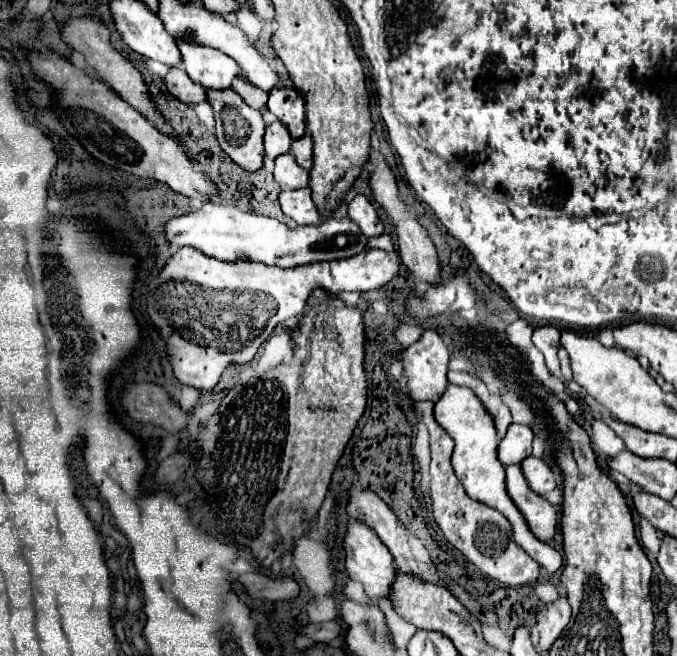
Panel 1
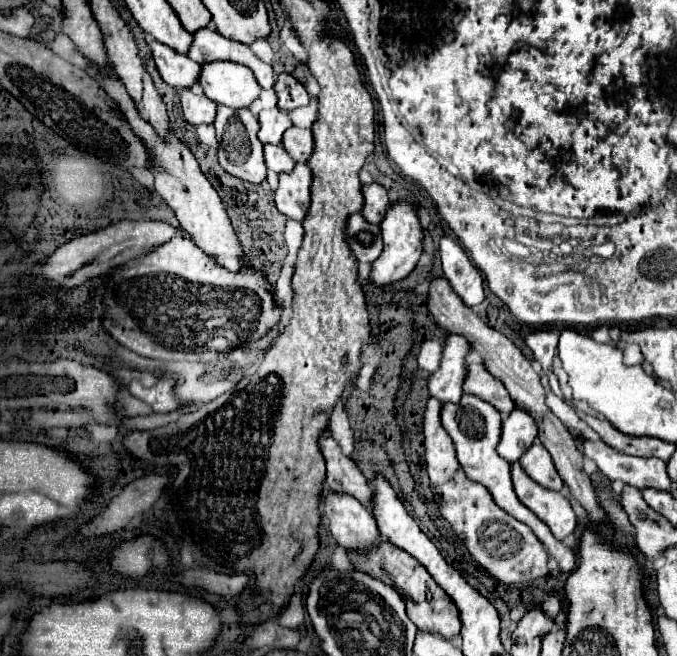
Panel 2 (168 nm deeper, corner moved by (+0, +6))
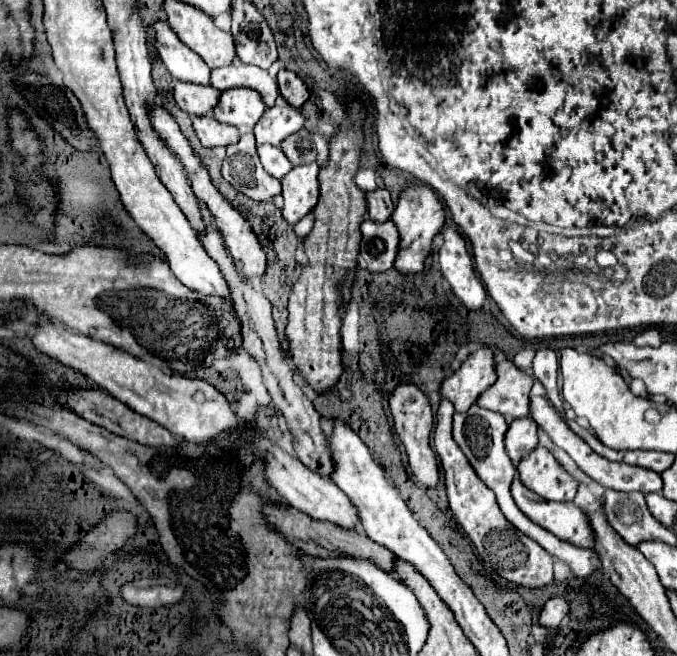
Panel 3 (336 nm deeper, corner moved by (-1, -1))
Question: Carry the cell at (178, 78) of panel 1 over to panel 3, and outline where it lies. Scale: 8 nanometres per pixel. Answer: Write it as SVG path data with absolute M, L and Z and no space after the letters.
M210 115L192 117L192 125L204 147L216 147L216 145L226 147L238 141L240 137L240 131L234 129L234 125L222 125L220 121L214 121L214 117Z

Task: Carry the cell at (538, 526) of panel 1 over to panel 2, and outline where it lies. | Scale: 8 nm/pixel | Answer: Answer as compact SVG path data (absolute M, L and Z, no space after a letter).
M519 462L511 464L511 476L517 498L551 528L555 538L563 540L565 536L575 532L577 516L571 508L571 502L565 496L533 482Z

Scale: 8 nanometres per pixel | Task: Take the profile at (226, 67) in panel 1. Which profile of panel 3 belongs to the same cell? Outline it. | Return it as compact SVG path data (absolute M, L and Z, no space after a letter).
M232 87L220 93L212 115L220 123L228 123L240 129L252 129L264 111L266 105L258 91L248 87Z

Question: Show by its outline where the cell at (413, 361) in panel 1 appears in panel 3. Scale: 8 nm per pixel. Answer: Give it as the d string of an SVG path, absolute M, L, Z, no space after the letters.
M480 347L468 355L468 359L442 381L440 395L448 399L456 411L466 411L478 395L496 381L494 353L488 347Z

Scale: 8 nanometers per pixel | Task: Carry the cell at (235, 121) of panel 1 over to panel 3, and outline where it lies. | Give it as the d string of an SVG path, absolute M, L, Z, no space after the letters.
M254 133L240 135L238 143L226 147L222 177L240 193L254 201L268 201L280 193L280 181L270 177L258 159Z

